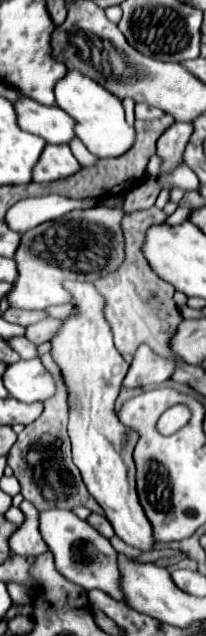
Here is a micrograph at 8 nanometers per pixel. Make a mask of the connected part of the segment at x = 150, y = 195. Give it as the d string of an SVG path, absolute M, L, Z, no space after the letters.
M154 178L144 180L142 184L138 184L134 190L130 190L126 194L126 202L124 202L124 212L138 212L138 210L146 210L150 206L154 206L156 198L160 194L160 188L156 186Z

